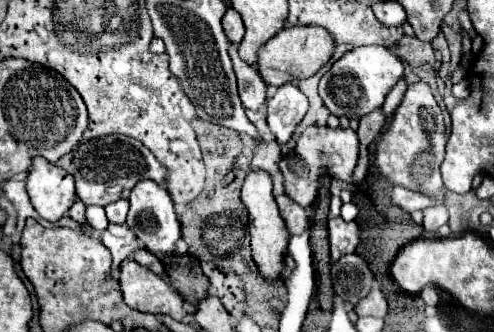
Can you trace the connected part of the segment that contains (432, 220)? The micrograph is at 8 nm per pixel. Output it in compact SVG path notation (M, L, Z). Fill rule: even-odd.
M416 82L408 86L402 104L396 108L390 128L382 134L376 148L376 166L382 176L386 176L392 184L402 184L404 188L414 188L418 192L426 192L438 200L434 208L424 210L424 230L436 232L442 224L448 222L448 210L444 206L444 184L440 176L440 164L444 160L446 146L446 126L442 118L442 110L434 100L434 94L426 82Z

